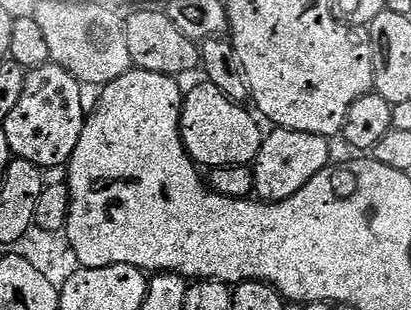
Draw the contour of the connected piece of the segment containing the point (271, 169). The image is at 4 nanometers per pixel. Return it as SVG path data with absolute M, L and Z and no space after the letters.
M272 128L263 138L263 146L259 149L259 154L253 162L253 172L255 174L254 196L260 201L284 201L313 175L317 175L331 164L330 159L330 140L321 135L309 135L305 131L289 131L288 129Z

